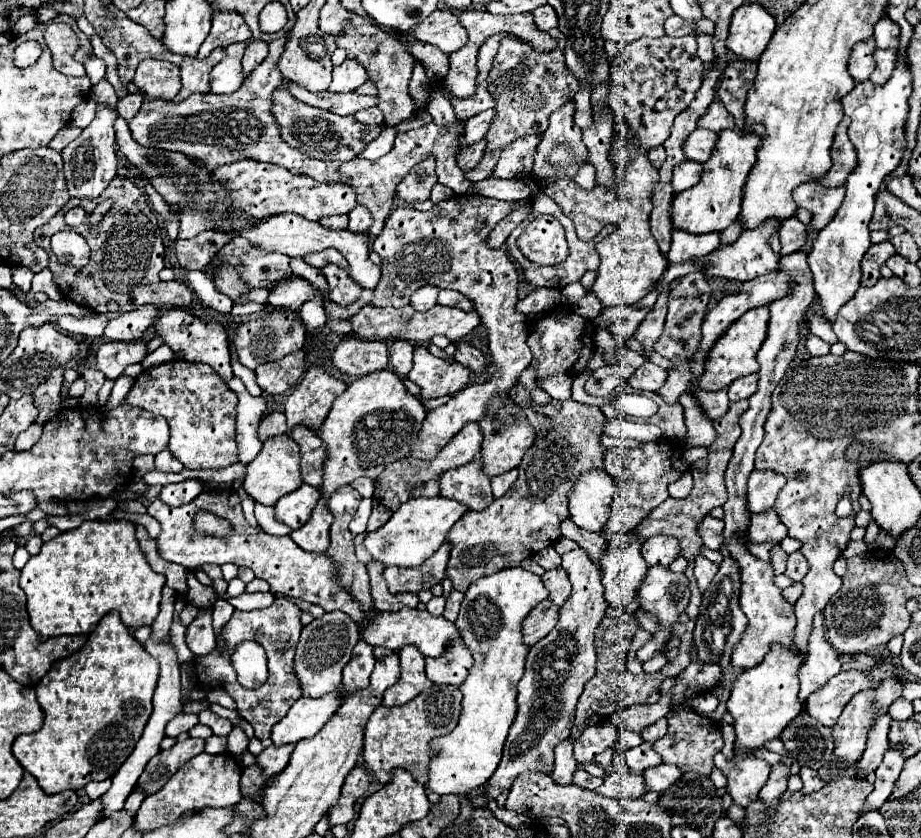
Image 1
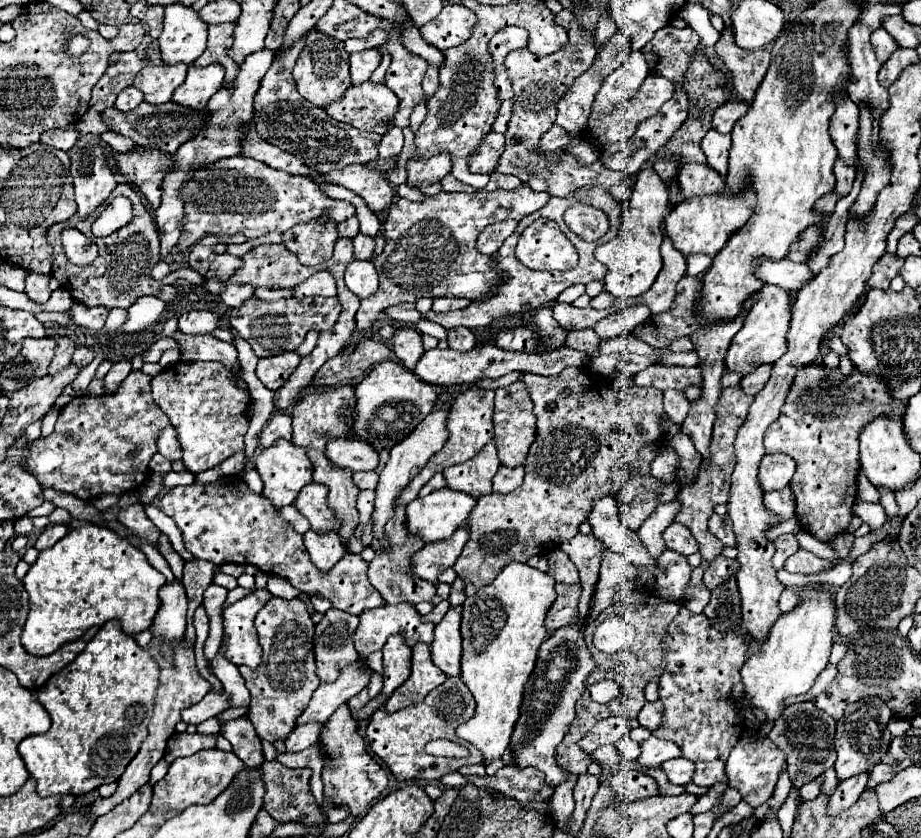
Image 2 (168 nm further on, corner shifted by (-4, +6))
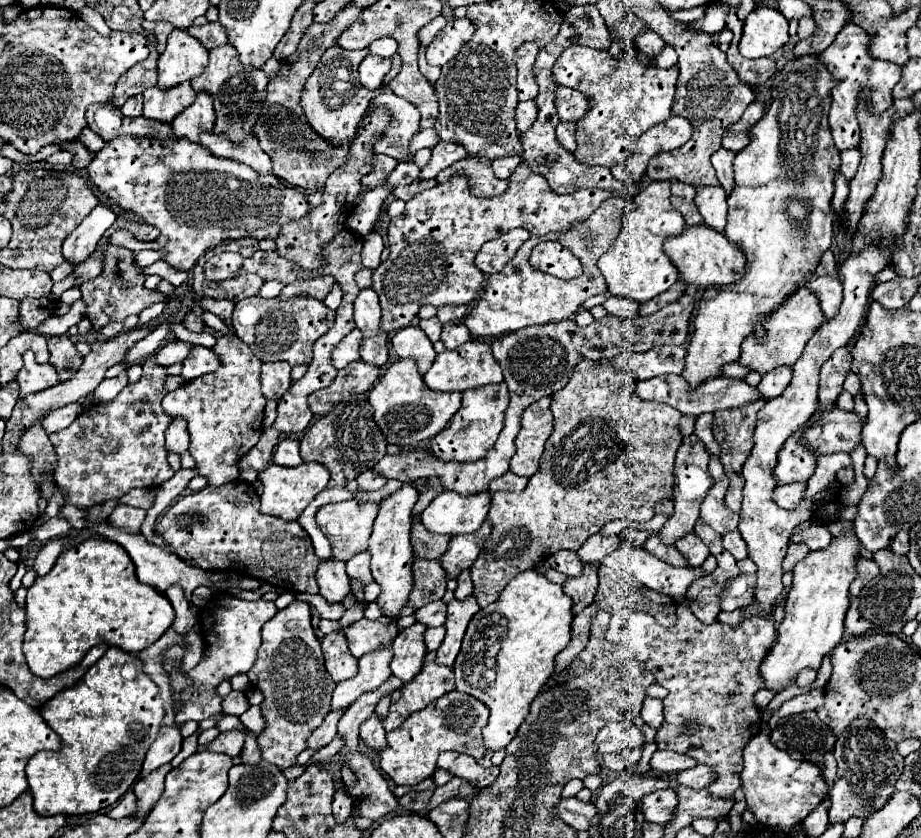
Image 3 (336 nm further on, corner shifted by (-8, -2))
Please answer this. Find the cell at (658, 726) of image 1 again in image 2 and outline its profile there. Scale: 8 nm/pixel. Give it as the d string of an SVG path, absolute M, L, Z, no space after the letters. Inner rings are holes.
M654 701L654 703L646 703L642 707L642 711L638 713L638 721L642 727L656 731L656 727L660 727L660 723L662 723L662 715L664 715L662 701Z

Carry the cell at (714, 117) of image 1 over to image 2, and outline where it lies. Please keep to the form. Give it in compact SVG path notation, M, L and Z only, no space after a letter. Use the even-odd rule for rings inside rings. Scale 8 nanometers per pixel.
M728 101L724 105L720 105L714 115L712 115L712 127L720 133L730 133L734 123L746 115L748 111L748 103L738 103L738 101Z

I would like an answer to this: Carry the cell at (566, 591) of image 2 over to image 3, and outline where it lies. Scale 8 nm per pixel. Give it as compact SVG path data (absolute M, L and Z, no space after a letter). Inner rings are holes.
M584 565L582 575L566 581L564 591L574 601L574 613L580 613L594 601L598 587L598 565Z

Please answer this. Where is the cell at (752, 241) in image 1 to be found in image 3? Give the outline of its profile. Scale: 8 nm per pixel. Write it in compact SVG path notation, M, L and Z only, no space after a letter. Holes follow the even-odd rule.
M812 277L810 281L802 283L802 287L810 287L816 297L820 299L820 307L826 315L826 319L834 319L838 315L840 303L842 303L842 283L836 277Z

